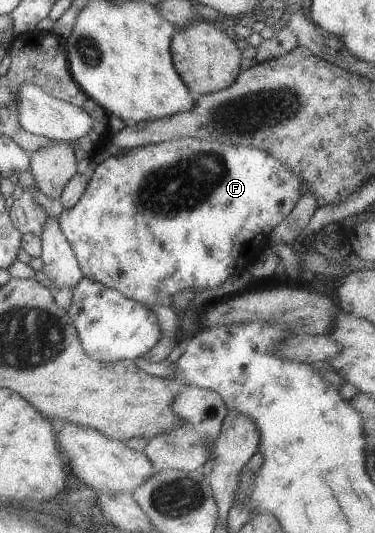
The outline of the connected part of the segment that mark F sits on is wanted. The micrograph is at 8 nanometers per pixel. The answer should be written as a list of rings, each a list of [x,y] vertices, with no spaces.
[[[191,137],[175,138],[160,143],[151,143],[142,147],[135,147],[126,152],[110,153],[108,158],[99,163],[89,175],[88,183],[81,198],[70,209],[63,209],[58,215],[57,224],[63,236],[67,239],[72,253],[75,255],[82,276],[96,281],[104,287],[120,292],[125,298],[134,300],[143,306],[163,305],[171,306],[172,296],[184,288],[213,288],[219,286],[229,274],[238,274],[251,262],[251,258],[235,258],[233,246],[239,240],[253,240],[257,234],[269,234],[283,216],[295,206],[299,196],[300,180],[283,163],[266,152],[241,144],[224,145],[207,139],[192,139]]]

